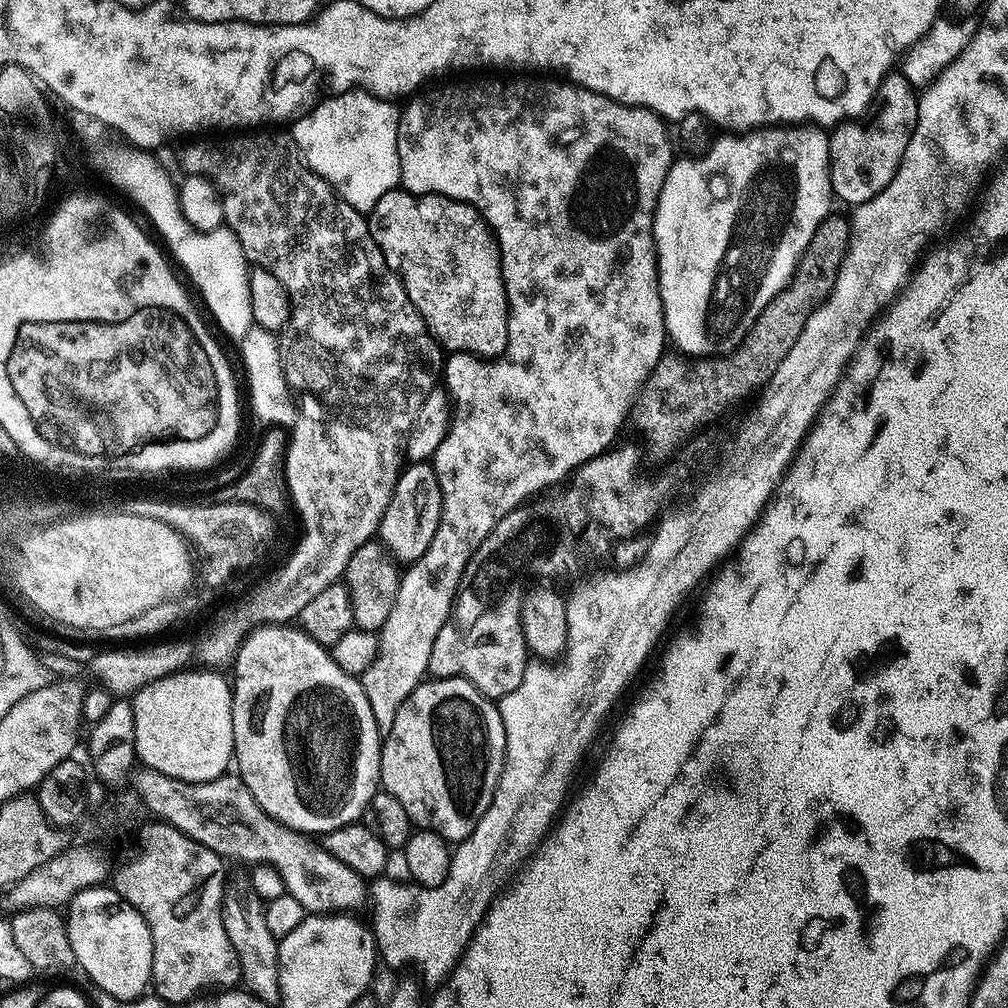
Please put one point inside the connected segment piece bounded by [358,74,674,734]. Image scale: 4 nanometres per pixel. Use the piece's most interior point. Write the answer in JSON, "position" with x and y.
{"position":[568,179]}

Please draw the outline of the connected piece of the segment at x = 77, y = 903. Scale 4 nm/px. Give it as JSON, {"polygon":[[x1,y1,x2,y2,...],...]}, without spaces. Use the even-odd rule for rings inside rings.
{"polygon":[[97,886,82,890,66,906,66,923,68,925,68,937,70,938,70,950,74,950,76,968,84,971,91,983,96,984,106,994,112,996,113,1001,138,1000,149,991,152,982,152,939,150,938,150,926,126,902,116,893,111,886]]}

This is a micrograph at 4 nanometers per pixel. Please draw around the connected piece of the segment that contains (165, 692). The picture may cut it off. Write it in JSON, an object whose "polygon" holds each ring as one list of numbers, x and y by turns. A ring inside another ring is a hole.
{"polygon":[[185,670,142,686,131,697,134,710,134,742,136,759,145,768,153,768,170,778,186,782,206,782,229,771,234,760,234,718,232,717,232,685,220,670]]}

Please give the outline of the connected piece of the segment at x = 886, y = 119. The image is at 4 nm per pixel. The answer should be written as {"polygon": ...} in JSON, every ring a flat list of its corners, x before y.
{"polygon":[[890,74,882,82,882,86,876,92,874,107,863,118,857,118,851,122,836,125,831,129,828,137,828,165,830,166,830,182,832,183,832,195,847,206,855,206,870,202,894,178,898,166,902,162,902,154,906,154,906,146,910,146,910,138,914,134,914,126,918,122,917,89,913,88,903,74]]}

